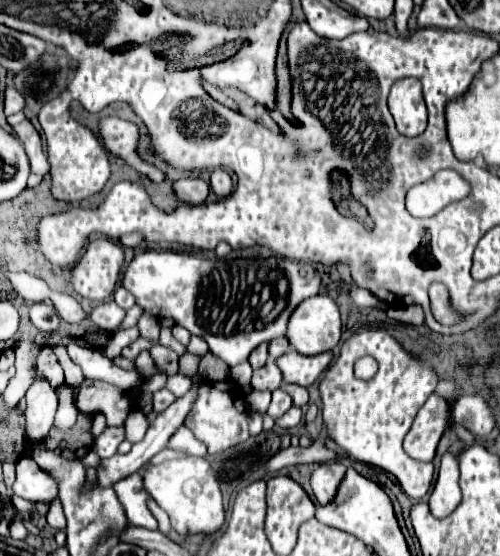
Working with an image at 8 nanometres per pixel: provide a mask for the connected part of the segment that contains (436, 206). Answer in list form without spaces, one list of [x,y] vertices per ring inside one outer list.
[[[437,171],[429,181],[415,185],[407,193],[407,209],[411,215],[431,217],[451,201],[469,195],[469,183],[455,171]]]

